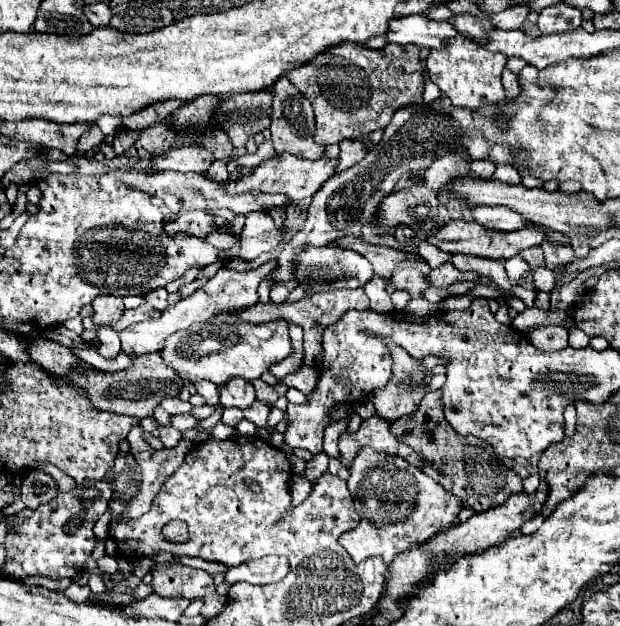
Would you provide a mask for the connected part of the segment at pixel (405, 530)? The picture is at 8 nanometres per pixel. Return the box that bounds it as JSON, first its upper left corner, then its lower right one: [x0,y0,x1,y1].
[338,451,462,565]

